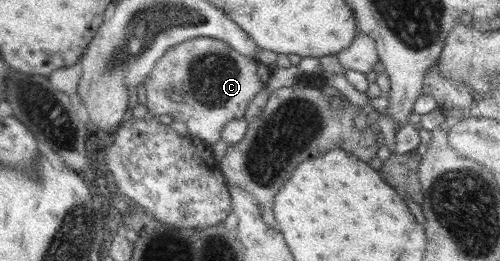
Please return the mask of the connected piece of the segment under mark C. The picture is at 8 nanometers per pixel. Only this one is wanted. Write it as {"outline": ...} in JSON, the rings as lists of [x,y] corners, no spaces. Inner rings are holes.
{"outline":[[[193,37],[169,47],[157,59],[151,73],[145,81],[147,111],[150,116],[169,115],[173,121],[180,121],[187,127],[187,133],[209,147],[221,140],[223,125],[232,119],[242,117],[248,103],[255,94],[266,86],[271,77],[271,66],[258,62],[256,57],[239,55],[226,43],[210,37]]]}

